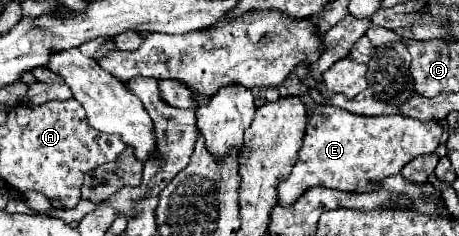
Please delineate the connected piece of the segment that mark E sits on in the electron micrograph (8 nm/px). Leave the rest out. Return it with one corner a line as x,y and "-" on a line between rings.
319,105
309,117
303,147
293,171
277,183
277,203
293,205
311,187
329,187
339,191
369,193
389,175
397,175
409,161
435,153
441,139
437,121
417,121
411,117
363,117
333,105

